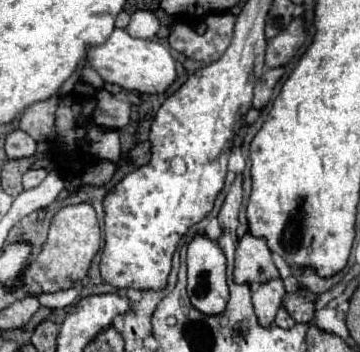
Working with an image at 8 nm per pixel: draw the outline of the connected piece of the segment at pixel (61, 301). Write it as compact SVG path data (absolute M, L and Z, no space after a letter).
M79 283L79 285L75 285L75 287L67 289L67 291L57 291L55 295L41 295L39 303L43 307L49 307L49 309L63 309L63 307L71 305L77 299L81 287L83 287L83 283Z

